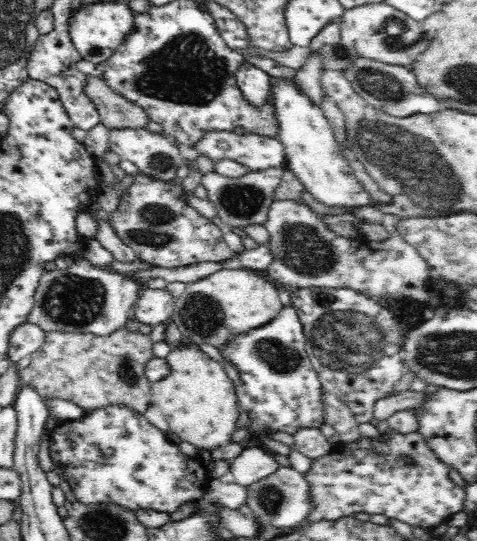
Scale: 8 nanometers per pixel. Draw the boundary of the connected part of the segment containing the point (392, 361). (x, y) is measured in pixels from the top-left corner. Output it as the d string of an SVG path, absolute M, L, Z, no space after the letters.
M310 287L310 288L297 288L293 289L291 295L291 304L297 309L298 317L303 324L307 343L308 356L312 360L313 369L317 370L317 377L322 384L323 389L336 395L353 414L353 417L359 423L367 423L373 419L372 409L373 404L381 398L387 398L387 395L391 395L393 387L397 385L402 374L406 371L405 365L405 352L402 351L402 345L405 345L405 329L401 329L401 321L397 321L397 317L393 317L393 309L389 309L389 305L383 305L384 301L379 298L375 298L371 293L365 291L356 290L349 287Z

